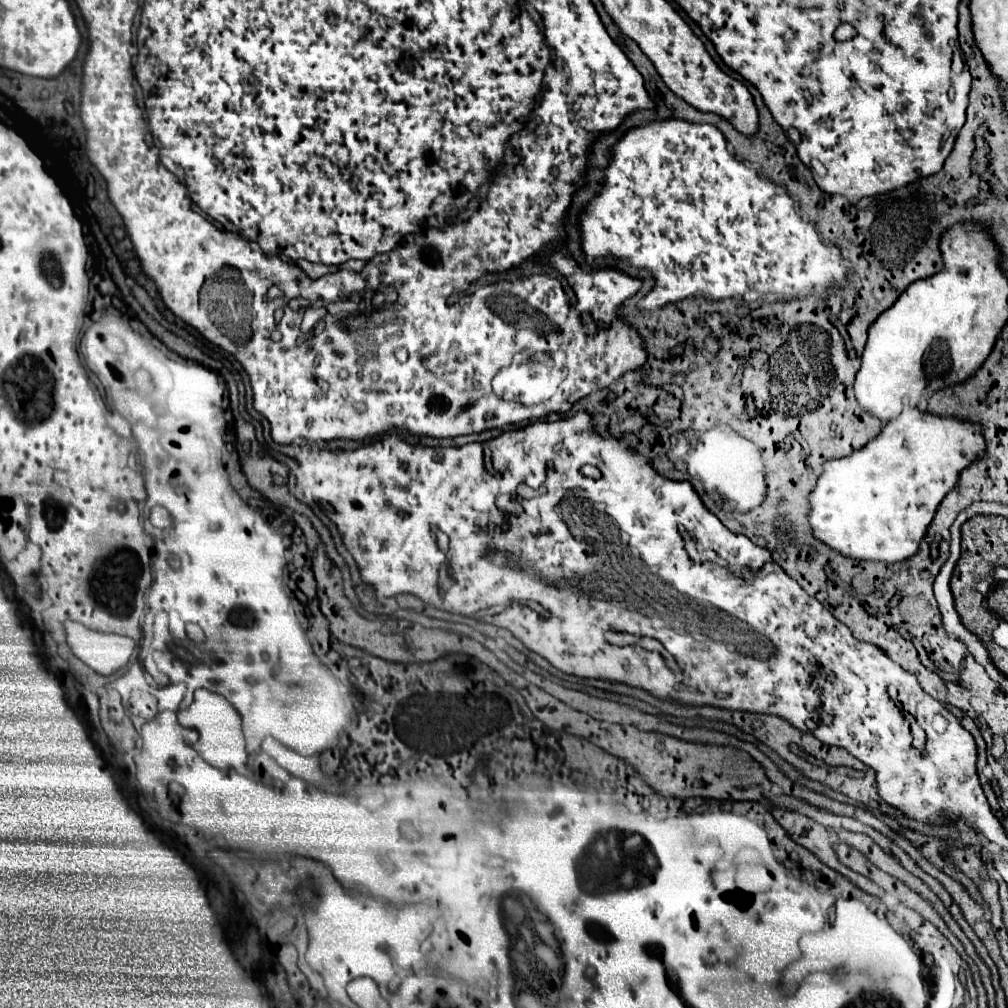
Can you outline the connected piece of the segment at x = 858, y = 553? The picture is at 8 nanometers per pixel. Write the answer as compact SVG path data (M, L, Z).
M906 405L904 411L892 423L886 423L880 435L866 447L848 457L824 463L824 473L816 489L810 493L812 509L808 519L814 529L814 537L852 559L884 563L908 559L918 551L920 539L926 535L926 527L930 525L940 501L956 487L960 471L984 457L984 451L986 441L978 423L958 417L940 417Z

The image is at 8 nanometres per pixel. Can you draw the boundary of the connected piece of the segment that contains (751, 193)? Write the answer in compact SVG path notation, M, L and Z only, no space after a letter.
M668 119L668 121L654 121L654 123L648 123L634 131L628 131L620 139L620 143L616 143L616 147L614 147L612 161L606 169L606 185L602 189L602 195L594 203L590 203L588 209L584 211L580 229L582 229L584 255L588 257L588 261L594 261L600 255L616 255L616 257L628 259L638 269L650 269L654 273L656 285L654 285L652 293L648 293L638 303L638 309L656 309L656 307L664 307L668 303L676 303L682 299L694 299L694 297L706 297L712 301L720 301L726 297L736 297L736 299L752 297L754 299L754 297L764 297L768 293L778 293L780 299L792 299L800 293L802 295L812 293L816 289L816 285L818 285L818 289L838 289L838 285L846 281L846 267L842 267L840 249L834 245L824 245L820 241L820 235L818 235L814 223L800 219L794 199L786 193L784 187L780 187L768 179L760 179L754 169L748 169L740 161L736 161L732 157L732 153L728 153L728 149L726 149L724 135L714 125L694 125L688 121Z

